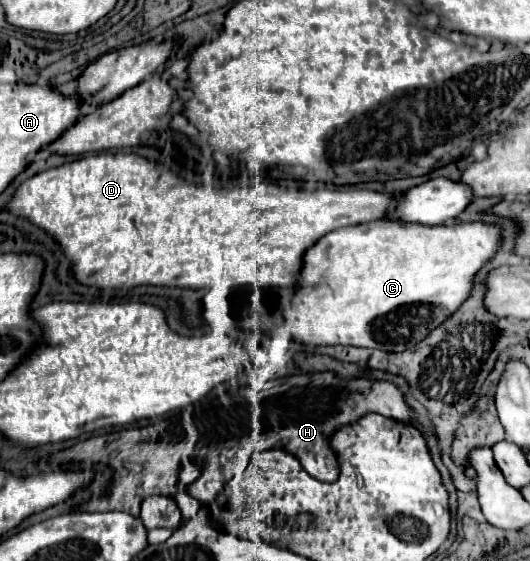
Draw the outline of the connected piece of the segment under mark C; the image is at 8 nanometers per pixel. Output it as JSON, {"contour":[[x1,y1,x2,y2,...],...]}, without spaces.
{"contour":[[379,218,373,222,365,224,355,224,347,228,339,228,327,236,323,236,315,248,307,252,307,258,303,258,303,282,299,290,295,292,291,300,291,310,285,312,285,324,283,328,299,342,303,344,315,344,315,346,325,346,325,344,349,344,349,346,363,346,363,348,377,348,385,352,403,352,407,348,413,348,421,340,425,340,435,328,439,328,447,318,451,318,463,302,471,296,473,290,473,280,475,274,499,252,503,244,503,230,499,224,489,224,489,222,455,222,455,224,439,224,439,226,427,226,427,224,417,224,417,222,399,222,395,218]]}

